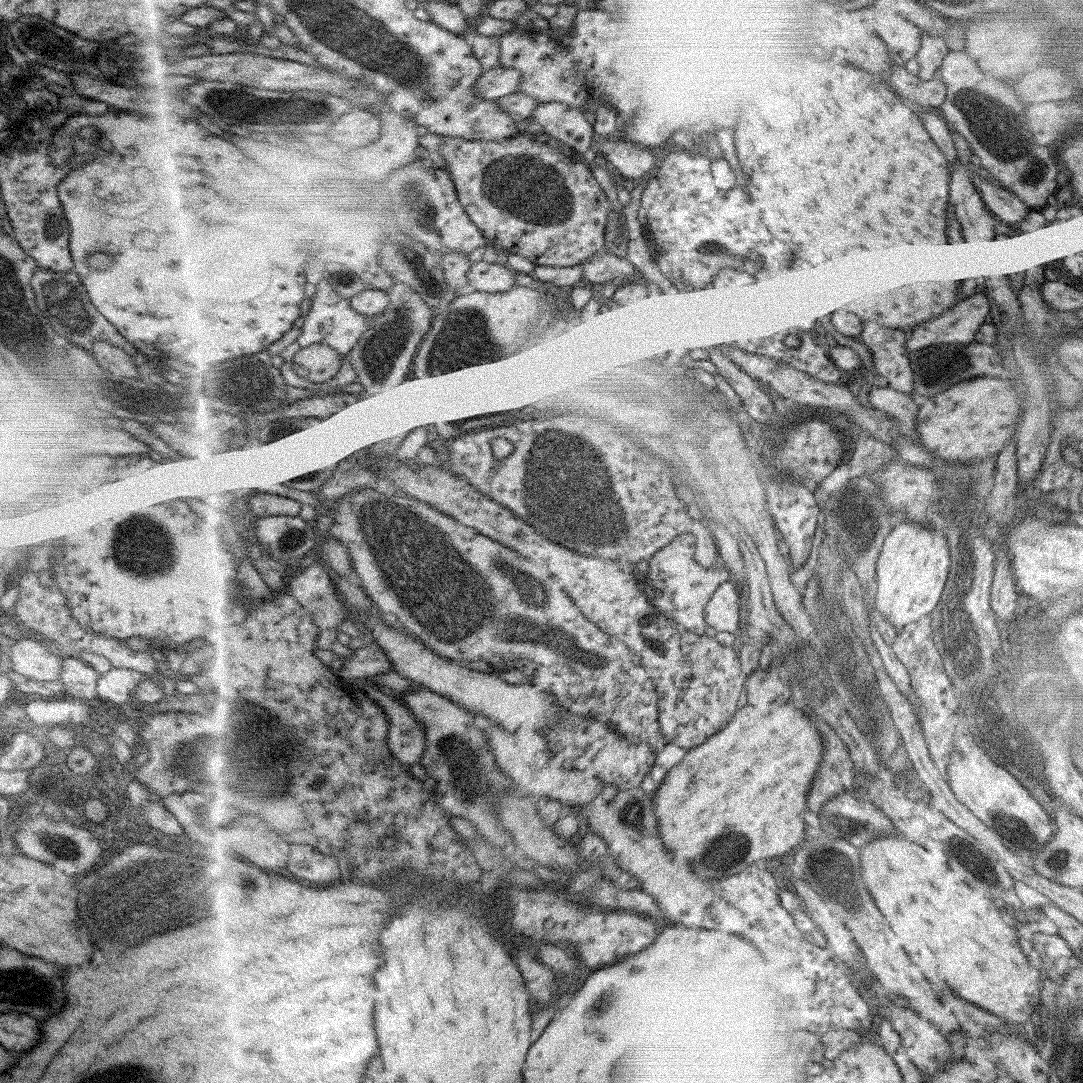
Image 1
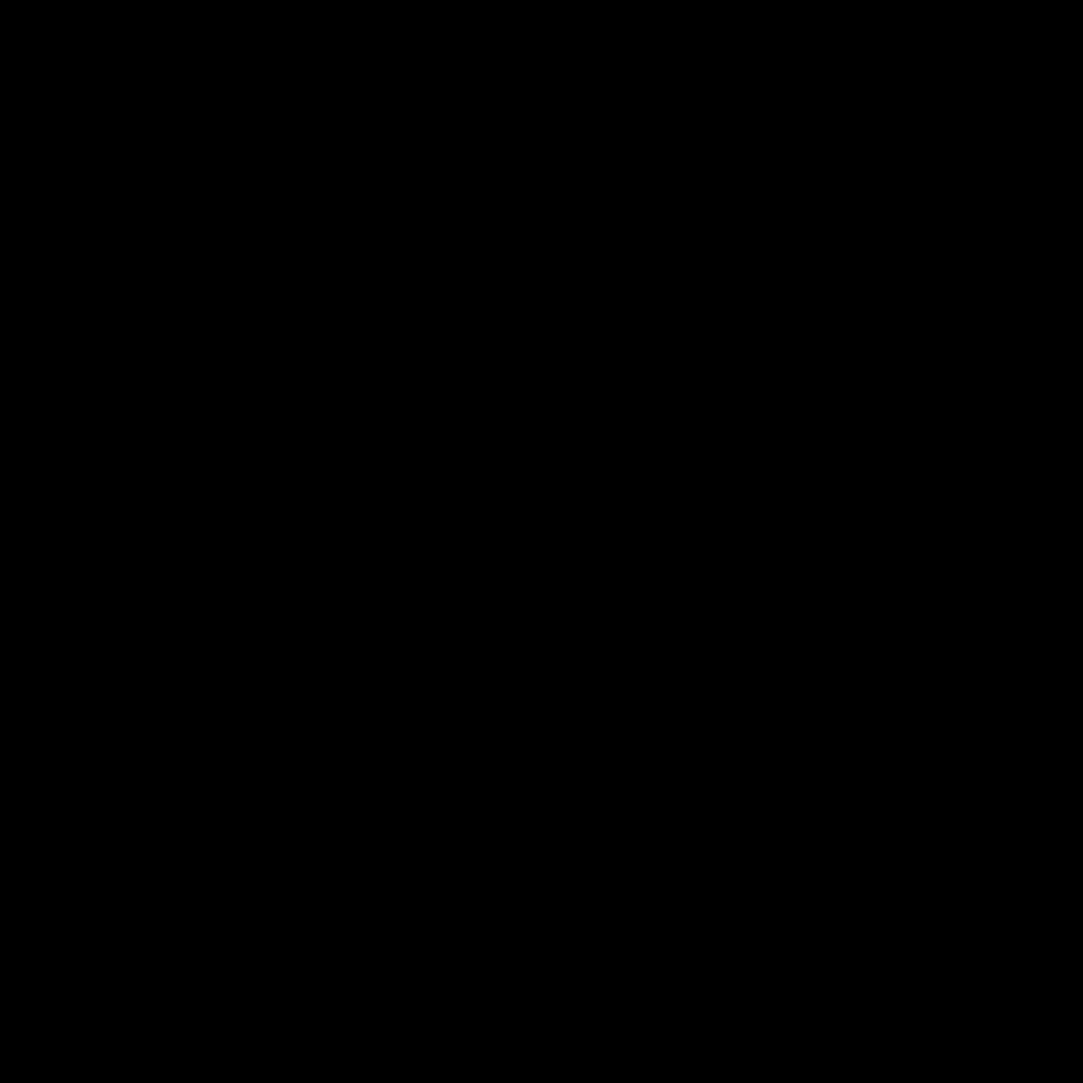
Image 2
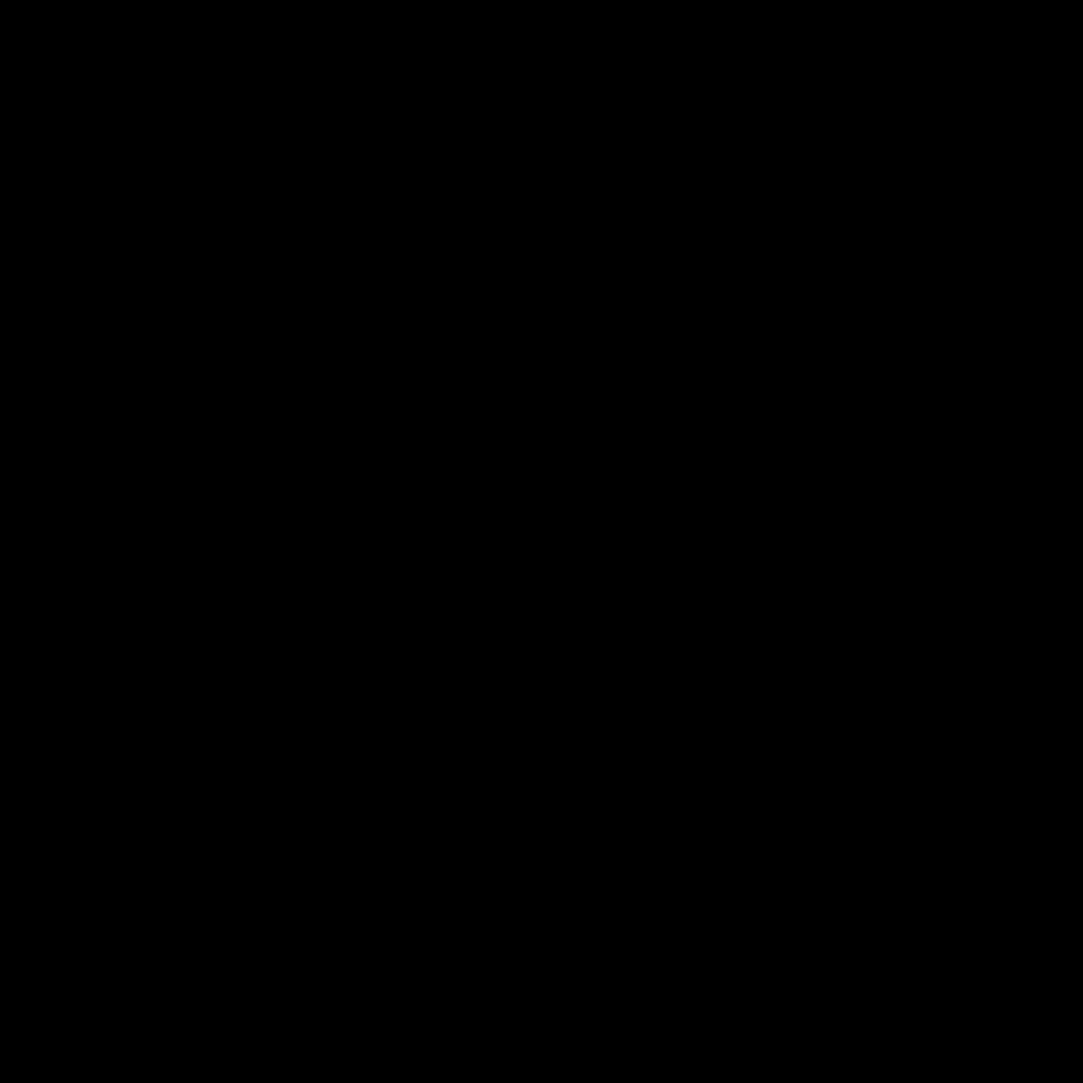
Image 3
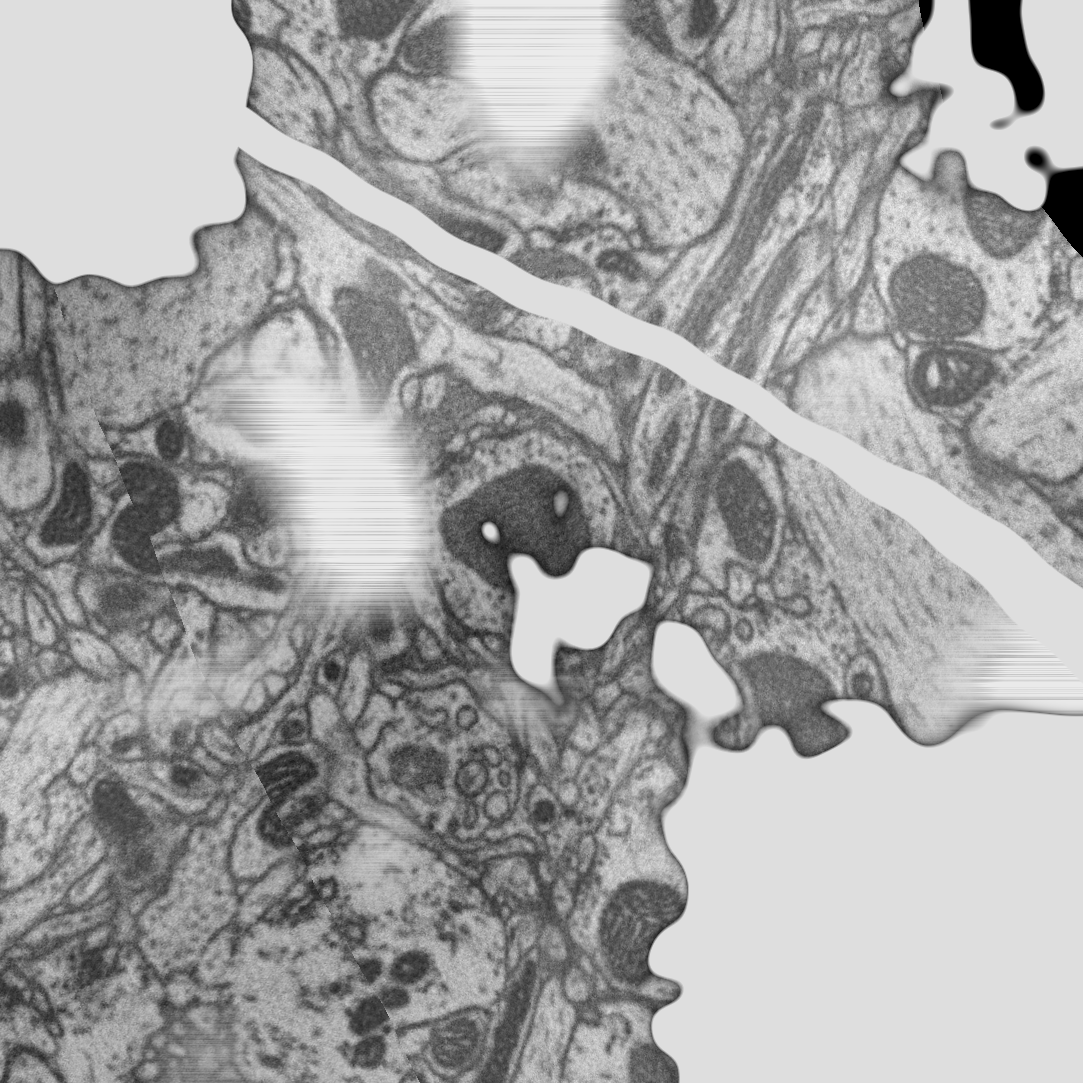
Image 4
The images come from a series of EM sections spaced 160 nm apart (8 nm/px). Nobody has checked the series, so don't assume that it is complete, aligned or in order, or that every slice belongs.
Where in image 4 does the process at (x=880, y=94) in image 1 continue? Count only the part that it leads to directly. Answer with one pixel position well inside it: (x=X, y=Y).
(x=127, y=306)

